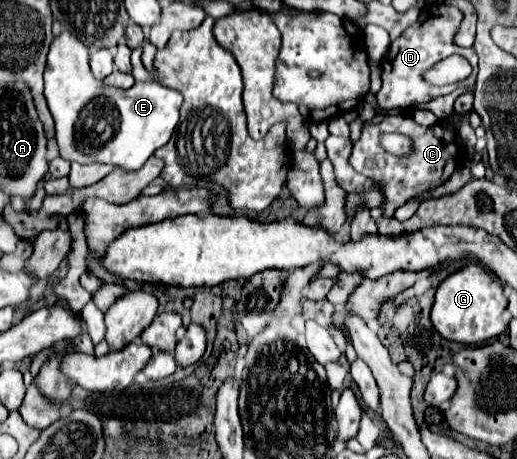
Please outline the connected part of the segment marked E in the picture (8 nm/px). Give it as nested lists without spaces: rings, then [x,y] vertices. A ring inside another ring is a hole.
[[[61,31],[51,43],[45,67],[45,99],[55,119],[55,139],[65,161],[113,163],[135,171],[163,145],[169,143],[179,121],[183,97],[155,81],[135,83],[131,89],[109,87],[97,81],[89,69],[89,49],[73,33]],[[117,115],[117,127],[113,127]]]

